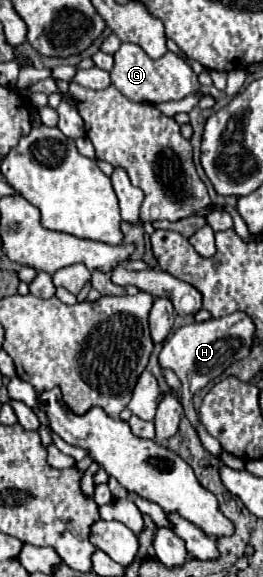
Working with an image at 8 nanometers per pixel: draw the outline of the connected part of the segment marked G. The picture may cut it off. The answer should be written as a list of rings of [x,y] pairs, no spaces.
[[[121,43],[119,51],[115,53],[115,67],[111,71],[111,83],[117,87],[125,97],[137,103],[161,103],[161,101],[177,101],[183,99],[199,89],[197,73],[175,53],[167,51],[161,59],[153,61],[139,45],[135,43]]]

